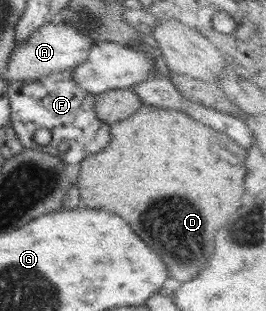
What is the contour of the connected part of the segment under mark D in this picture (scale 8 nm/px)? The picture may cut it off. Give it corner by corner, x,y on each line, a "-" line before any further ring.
144,103
130,117
110,125
109,141
108,146
79,163
75,183
85,207
114,212
126,219
134,233
162,257
170,277
178,281
192,279
206,267
220,225
242,205
242,195
246,195
246,151
224,133
190,119
182,111

